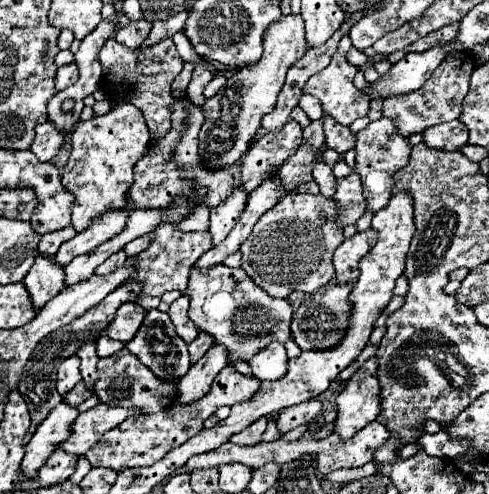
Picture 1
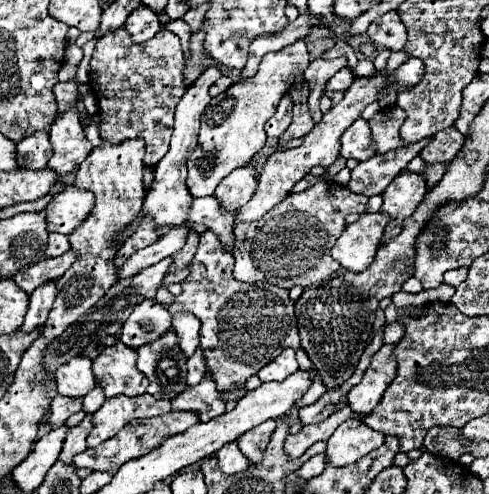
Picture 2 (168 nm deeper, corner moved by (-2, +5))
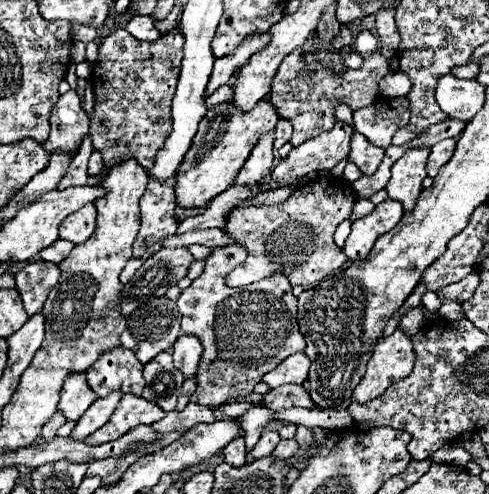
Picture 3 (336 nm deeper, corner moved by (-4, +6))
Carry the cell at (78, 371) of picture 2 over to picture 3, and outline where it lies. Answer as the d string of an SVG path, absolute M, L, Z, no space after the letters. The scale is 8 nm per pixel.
M76 373L70 375L64 381L64 387L60 391L60 403L58 403L58 411L68 419L68 421L78 421L82 417L82 413L96 401L96 393L92 393L92 389L86 385L86 375L84 373Z

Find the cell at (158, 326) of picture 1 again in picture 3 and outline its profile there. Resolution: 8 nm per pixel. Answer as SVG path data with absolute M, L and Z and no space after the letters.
M164 351L148 365L144 365L144 379L146 387L142 391L142 397L156 403L164 411L172 411L180 395L180 385L184 383L182 373L172 365L172 353Z

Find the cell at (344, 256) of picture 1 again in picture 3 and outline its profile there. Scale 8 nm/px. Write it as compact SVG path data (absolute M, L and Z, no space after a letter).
M386 199L380 205L376 205L376 209L370 215L354 221L352 233L348 235L344 247L348 259L350 261L364 259L370 253L376 239L382 233L394 229L396 223L402 219L402 215L404 215L404 207L394 199Z

